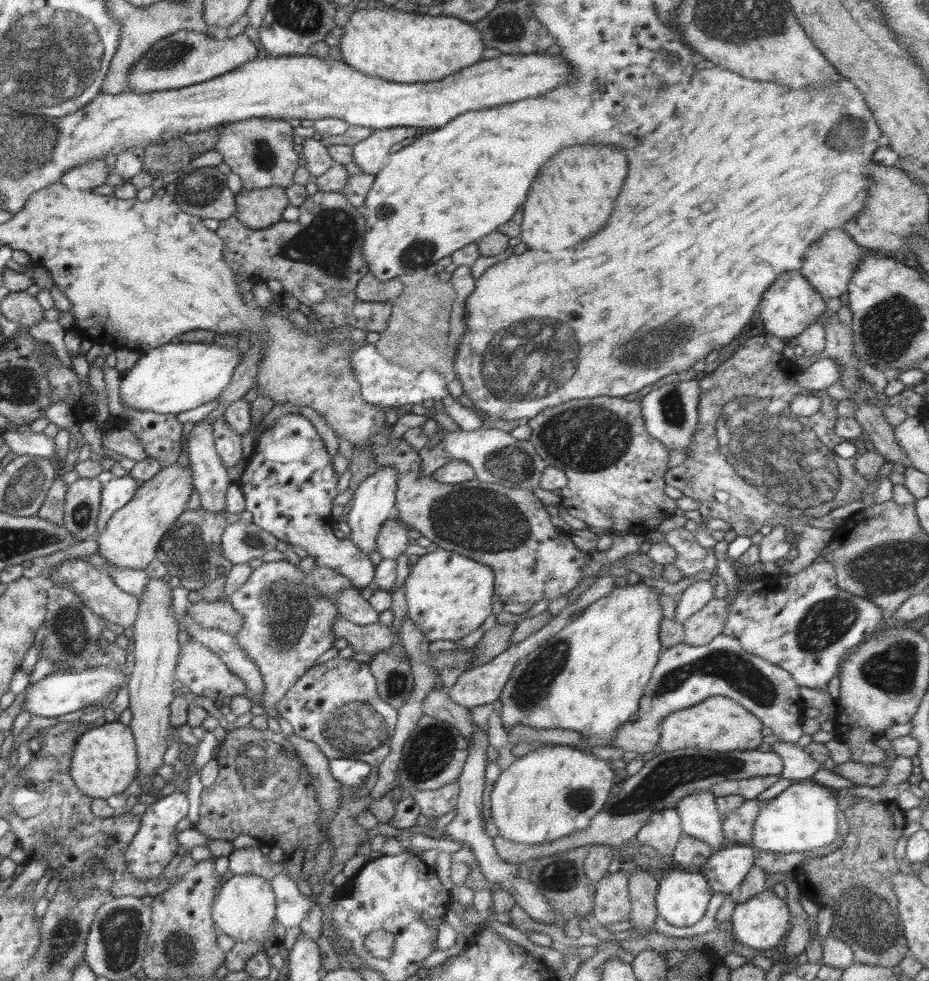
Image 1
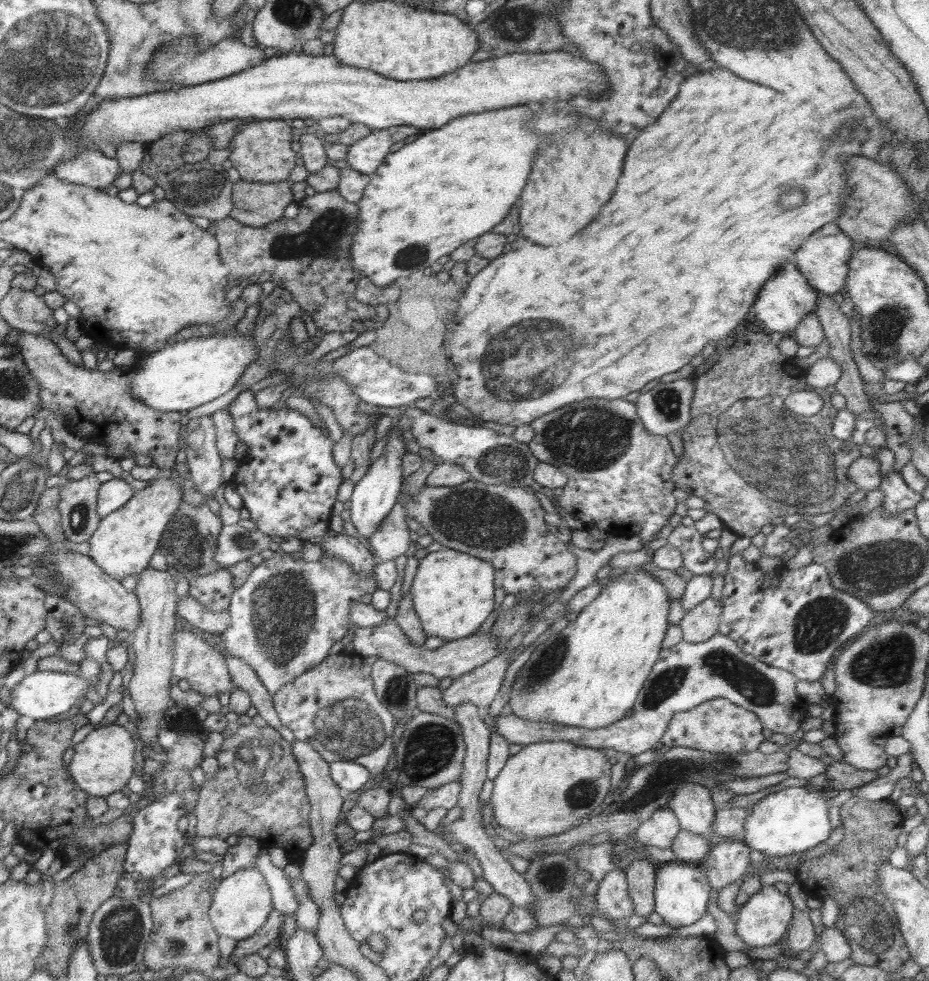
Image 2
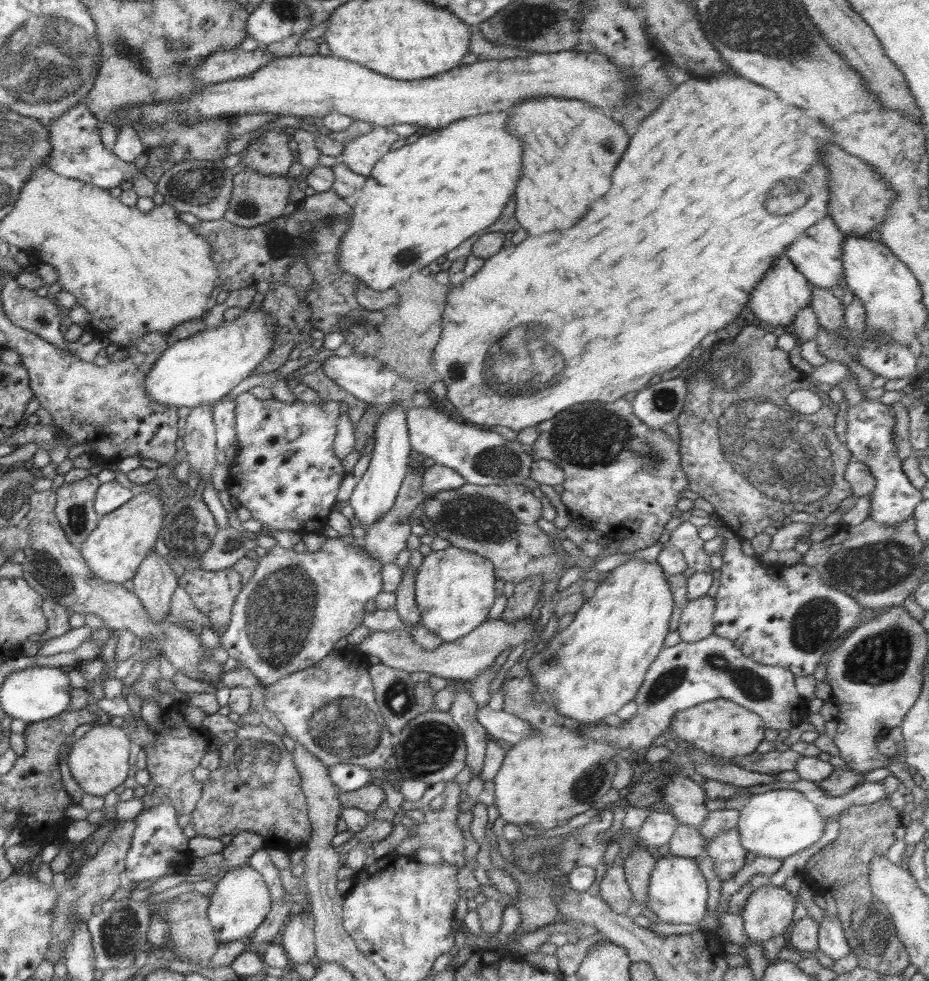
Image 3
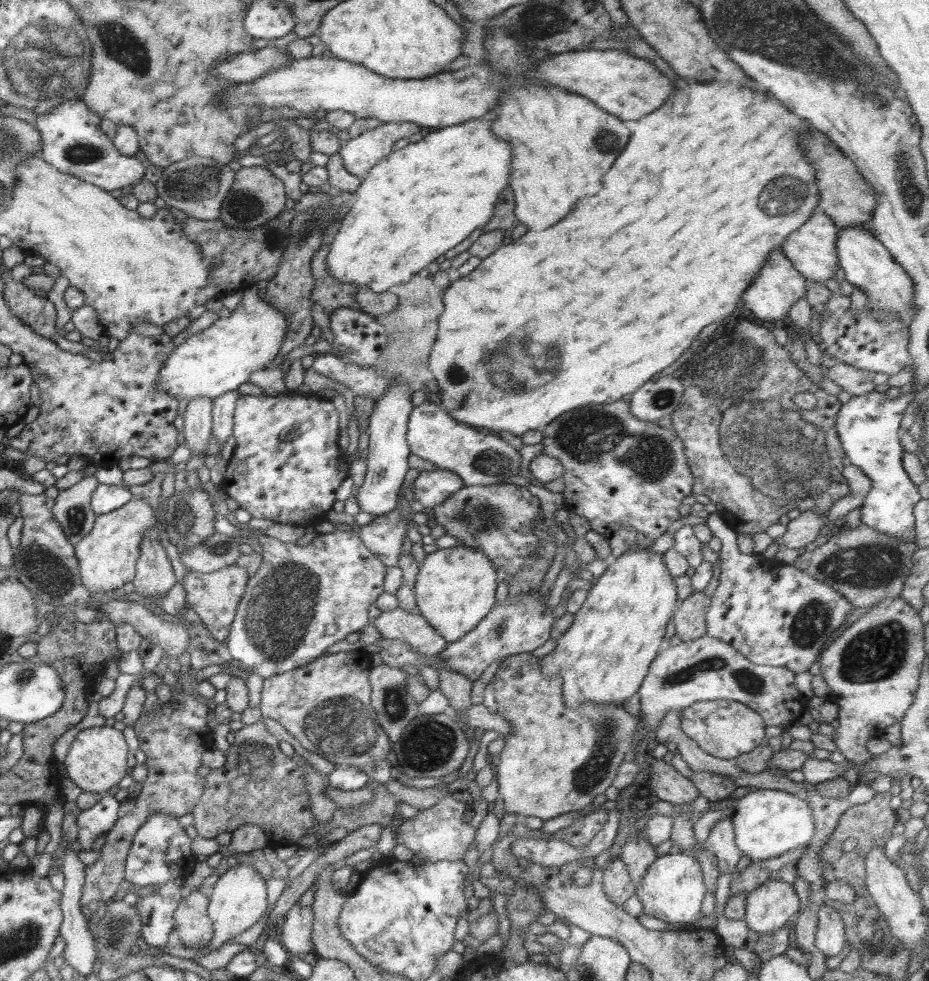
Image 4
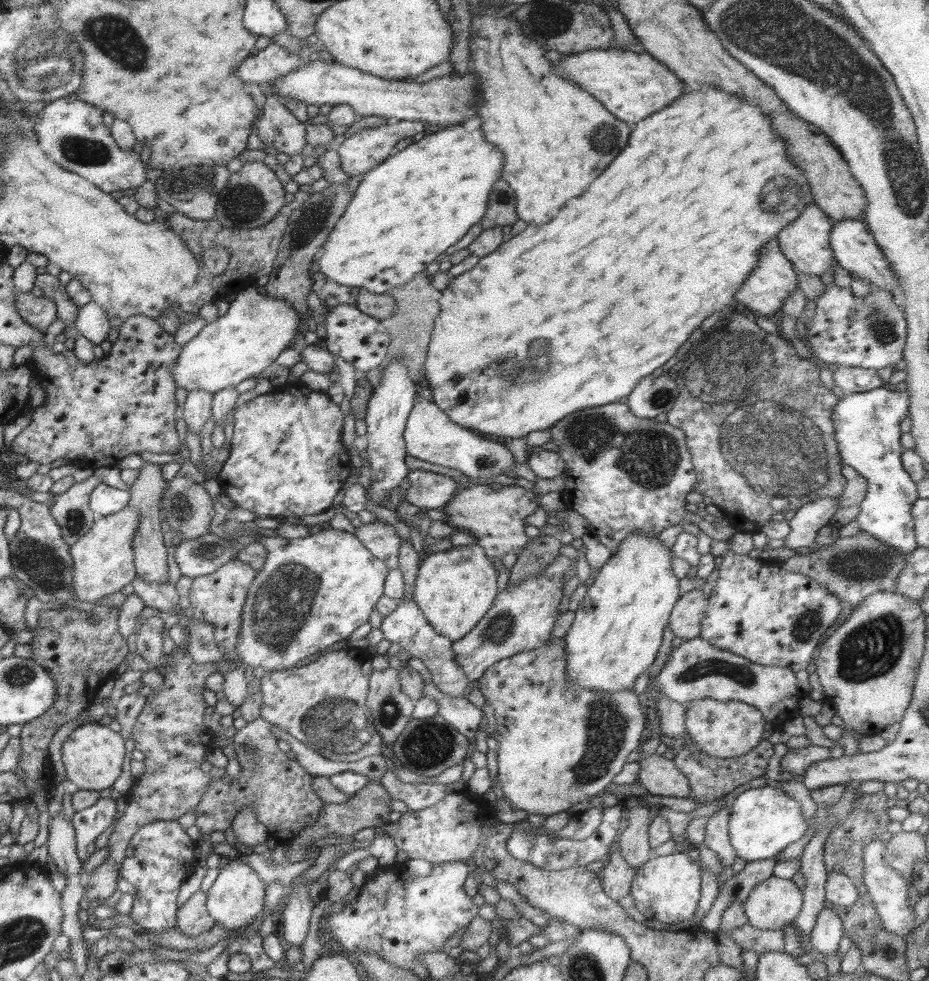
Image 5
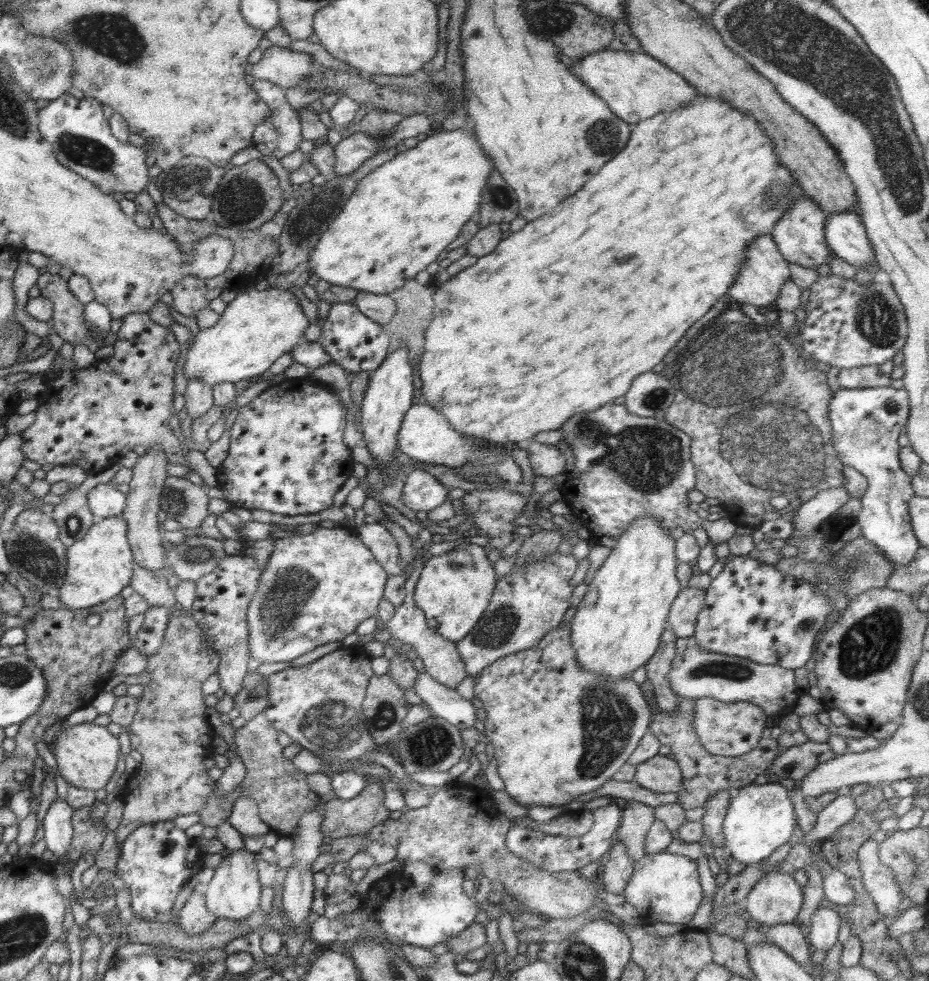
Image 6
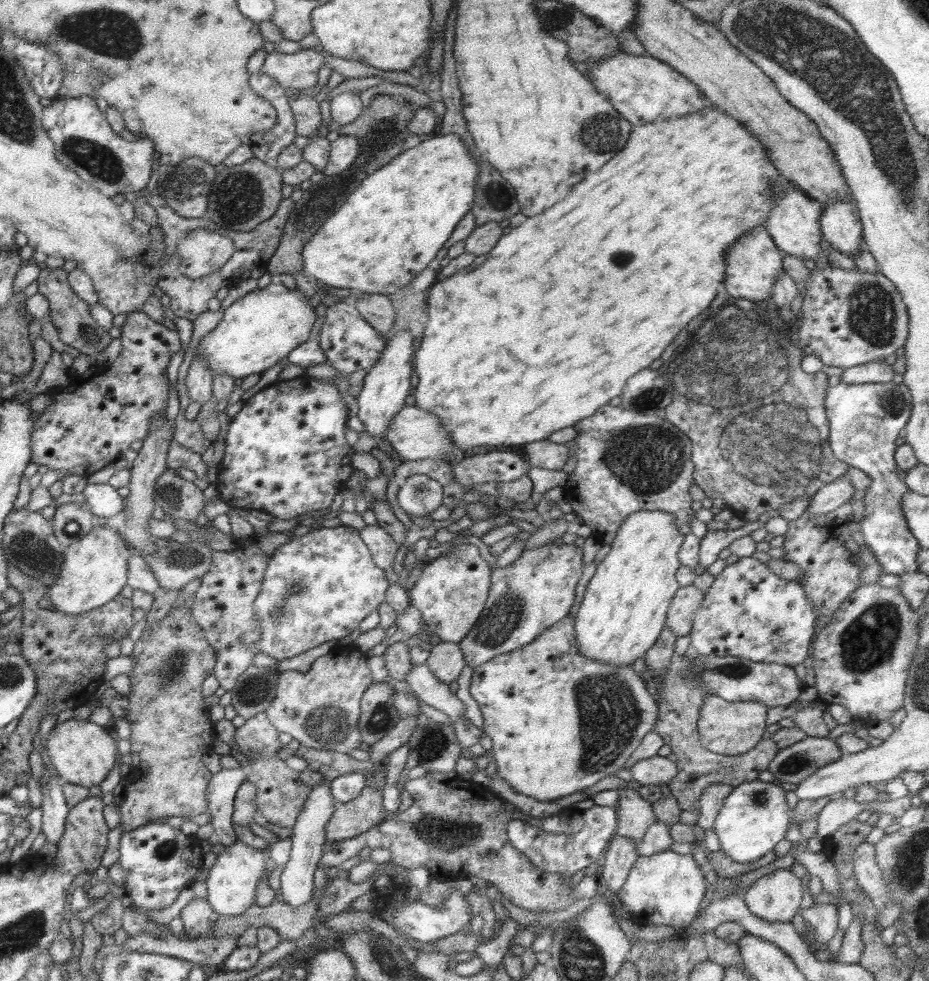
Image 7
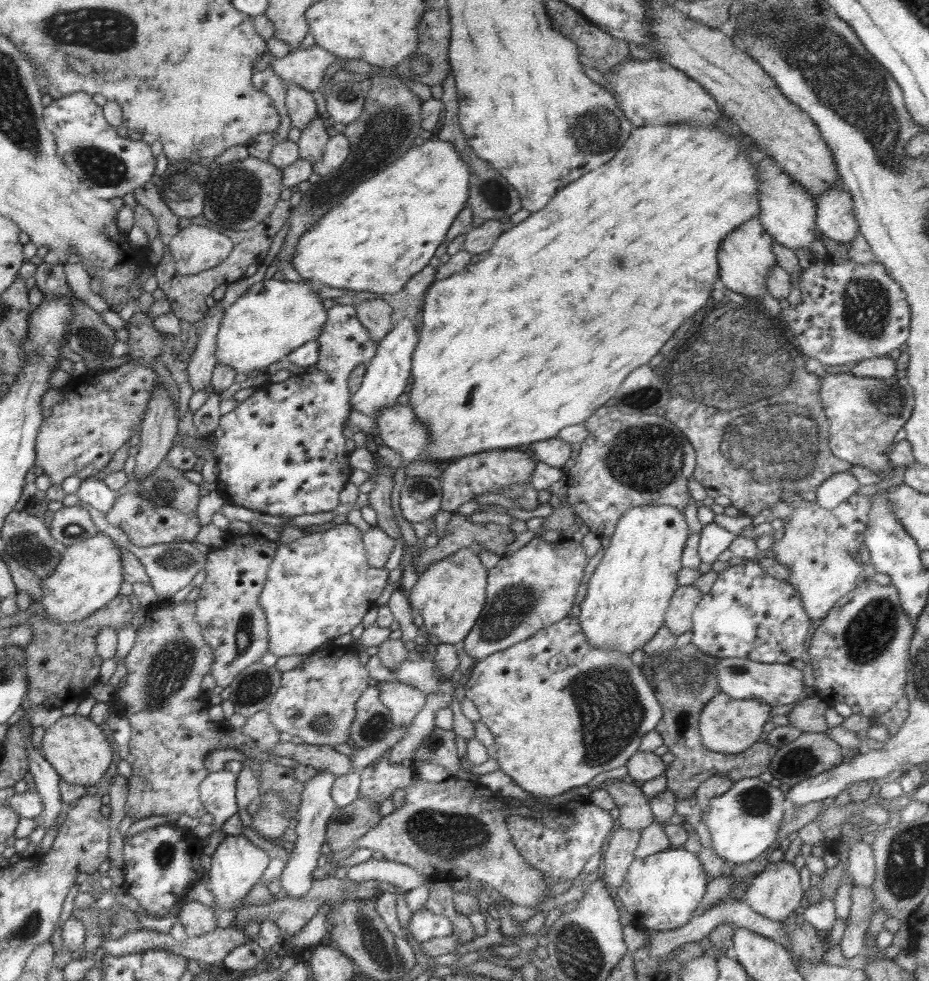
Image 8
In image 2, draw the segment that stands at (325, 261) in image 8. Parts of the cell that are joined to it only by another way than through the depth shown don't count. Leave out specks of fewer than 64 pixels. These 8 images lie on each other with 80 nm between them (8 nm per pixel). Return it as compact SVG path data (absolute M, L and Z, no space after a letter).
M520 104L493 111L459 116L440 128L432 129L432 132L428 132L428 134L419 134L415 141L405 144L398 151L388 153L378 165L378 168L376 168L376 172L370 175L370 182L364 189L364 194L361 196L360 202L357 202L359 223L351 246L351 263L353 264L353 268L367 276L376 286L388 286L400 277L407 277L416 270L423 270L427 266L431 266L438 258L446 254L449 255L467 240L476 239L480 235L484 235L485 232L492 231L492 226L496 226L508 214L510 206L520 198L520 192L526 186L526 176L530 174L530 168L532 168L532 156L536 156L536 152L538 152L540 146L546 146L544 140L540 144L540 138L532 132L531 128L527 128L527 126L524 128L526 120L530 120L532 106L534 107L535 105L537 104Z

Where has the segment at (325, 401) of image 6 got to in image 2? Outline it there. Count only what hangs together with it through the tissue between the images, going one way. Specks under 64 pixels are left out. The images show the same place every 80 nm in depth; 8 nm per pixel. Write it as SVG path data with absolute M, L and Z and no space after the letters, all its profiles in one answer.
M243 391L226 408L232 418L235 432L240 442L248 447L248 454L241 460L238 470L235 471L230 484L240 494L243 507L250 512L251 520L256 524L258 531L266 535L290 537L300 542L320 544L324 552L331 557L338 557L353 566L363 577L374 575L375 557L366 549L366 546L356 536L336 535L329 536L329 522L336 502L338 487L343 482L341 468L333 460L333 444L329 432L316 428L304 414L298 410L276 410L258 408L253 393Z

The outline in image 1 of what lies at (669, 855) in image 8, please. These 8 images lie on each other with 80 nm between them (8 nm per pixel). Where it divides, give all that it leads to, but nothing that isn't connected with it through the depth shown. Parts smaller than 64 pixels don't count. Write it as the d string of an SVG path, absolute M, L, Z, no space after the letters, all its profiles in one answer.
M673 866L659 882L657 912L674 927L694 926L704 918L712 896L713 891L701 872L691 874Z

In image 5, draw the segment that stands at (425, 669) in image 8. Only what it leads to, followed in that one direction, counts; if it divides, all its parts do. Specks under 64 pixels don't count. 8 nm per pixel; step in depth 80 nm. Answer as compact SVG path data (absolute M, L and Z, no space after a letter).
M427 683L423 686L423 696L435 700L437 714L443 716L450 726L457 728L473 743L474 733L481 726L482 709L464 697L451 697L444 694L434 683Z

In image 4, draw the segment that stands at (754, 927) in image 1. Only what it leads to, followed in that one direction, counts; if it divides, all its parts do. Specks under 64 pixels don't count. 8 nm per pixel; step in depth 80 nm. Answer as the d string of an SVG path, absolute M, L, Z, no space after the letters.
M769 879L746 897L744 922L752 932L768 936L789 926L790 918L800 911L792 883Z

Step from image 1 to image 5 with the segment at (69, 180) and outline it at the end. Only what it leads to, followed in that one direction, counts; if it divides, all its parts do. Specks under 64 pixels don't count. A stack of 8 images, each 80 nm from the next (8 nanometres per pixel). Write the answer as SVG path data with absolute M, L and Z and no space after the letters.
M75 94L59 98L44 106L35 118L33 129L36 136L40 134L39 145L50 160L53 160L63 169L69 170L68 172L78 174L78 176L88 180L88 182L104 192L136 190L147 182L147 164L142 163L140 154L135 152L134 149L120 148L120 145L115 143L114 137L111 135L111 129L102 123L101 108L80 100Z

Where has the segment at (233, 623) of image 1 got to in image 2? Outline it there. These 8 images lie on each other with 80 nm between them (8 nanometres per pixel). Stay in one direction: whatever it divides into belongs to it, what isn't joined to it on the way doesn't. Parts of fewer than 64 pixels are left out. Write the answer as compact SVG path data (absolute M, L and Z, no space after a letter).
M190 595L178 599L175 613L195 627L209 633L224 632L231 623L228 609L214 612L194 600Z

